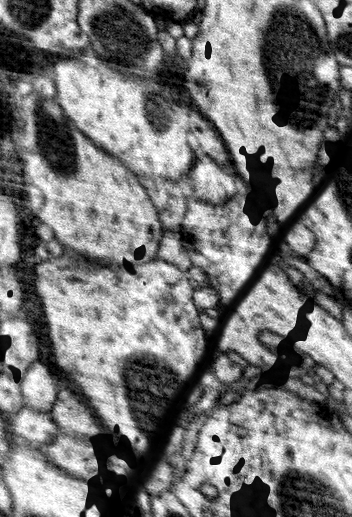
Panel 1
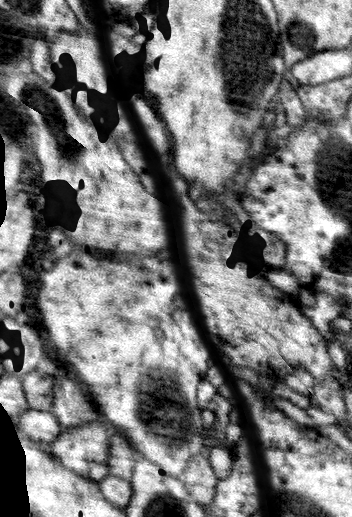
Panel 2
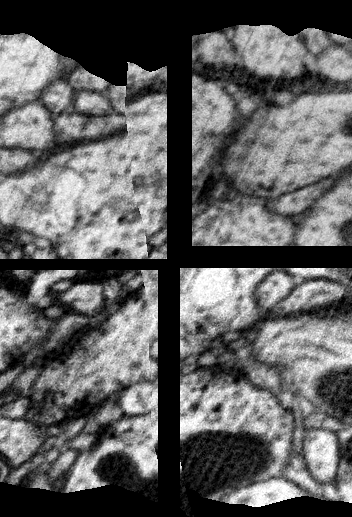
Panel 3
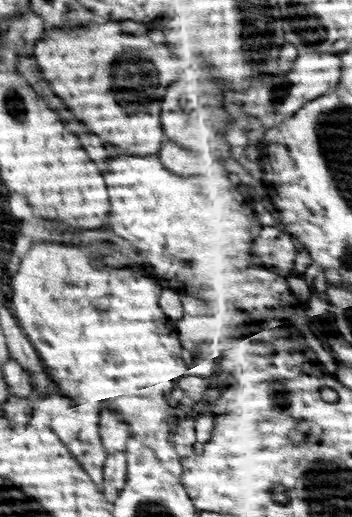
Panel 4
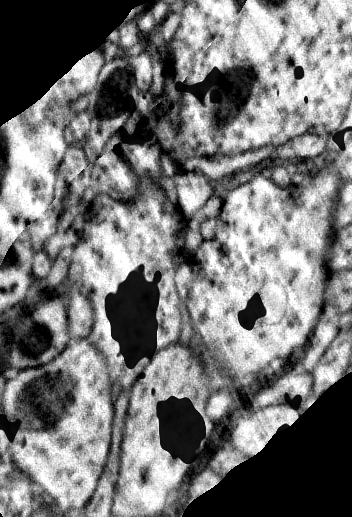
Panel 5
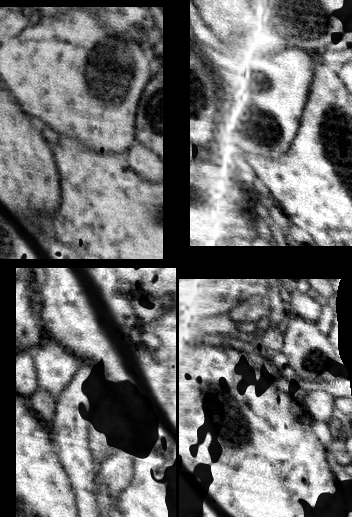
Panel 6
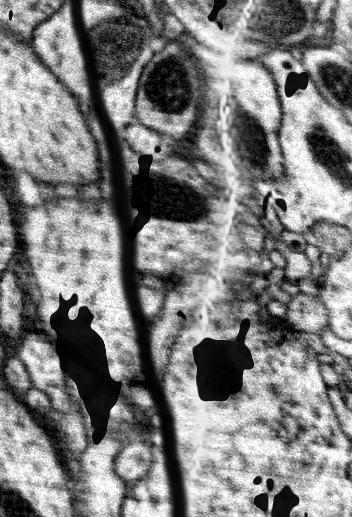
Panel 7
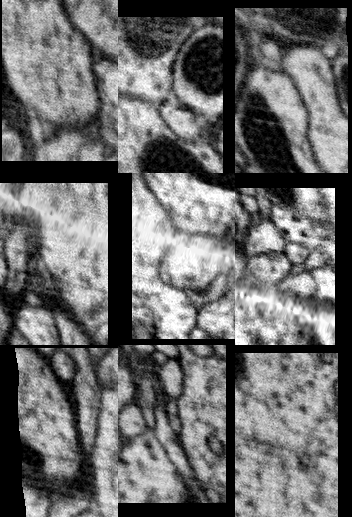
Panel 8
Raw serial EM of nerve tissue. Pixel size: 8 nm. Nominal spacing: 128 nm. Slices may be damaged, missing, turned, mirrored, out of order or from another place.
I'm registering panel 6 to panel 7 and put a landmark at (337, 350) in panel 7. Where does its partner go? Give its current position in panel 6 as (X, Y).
(331, 388)

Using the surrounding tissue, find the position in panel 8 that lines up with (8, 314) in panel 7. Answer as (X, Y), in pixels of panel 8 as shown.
(10, 292)

